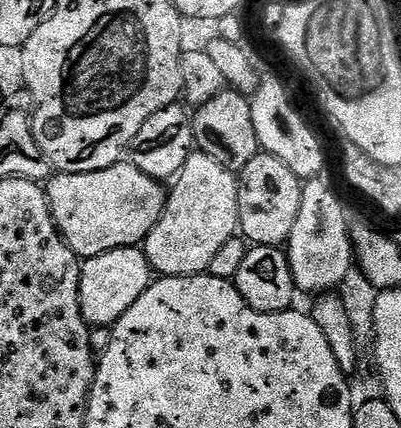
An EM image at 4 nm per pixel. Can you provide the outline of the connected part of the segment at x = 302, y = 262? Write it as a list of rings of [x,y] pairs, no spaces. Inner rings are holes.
[[[325,177],[307,179],[303,183],[300,215],[292,226],[292,236],[286,243],[287,258],[292,268],[295,287],[320,294],[337,289],[354,268],[351,225],[343,204],[324,180]]]

